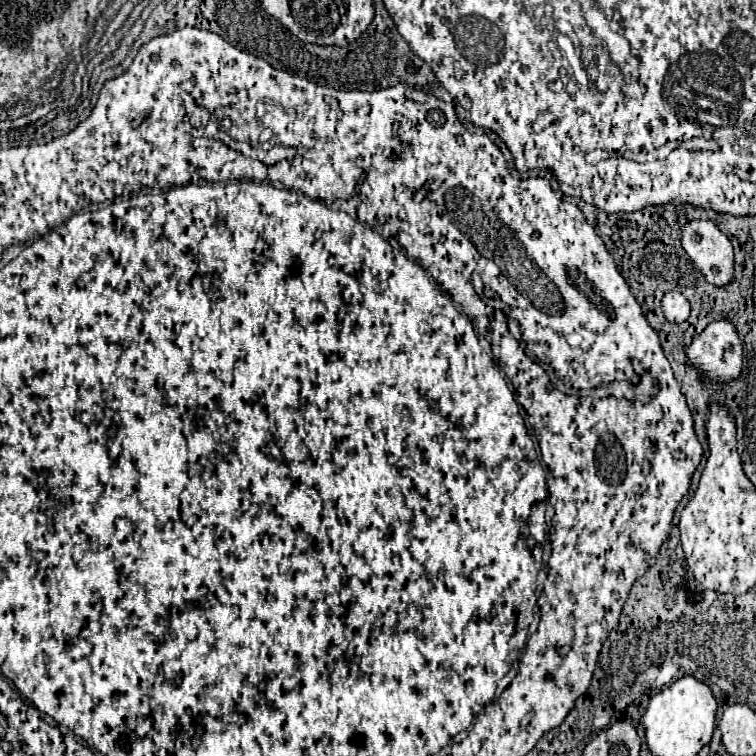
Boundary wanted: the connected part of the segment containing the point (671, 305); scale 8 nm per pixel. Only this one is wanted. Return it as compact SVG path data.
M665 292L665 296L661 298L661 308L663 308L665 320L677 322L677 324L685 322L689 318L689 312L691 312L689 300L679 292Z

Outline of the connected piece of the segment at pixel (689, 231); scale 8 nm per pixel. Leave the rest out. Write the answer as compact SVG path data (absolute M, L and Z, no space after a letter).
M711 220L687 222L681 242L693 264L715 288L733 282L733 246Z

